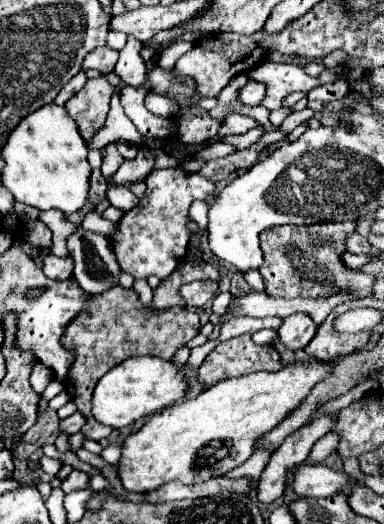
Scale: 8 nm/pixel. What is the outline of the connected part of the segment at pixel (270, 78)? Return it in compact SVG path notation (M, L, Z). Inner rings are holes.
M262 62L246 76L254 82L260 82L266 86L266 96L260 102L260 106L268 110L278 110L284 106L284 98L296 90L310 92L312 88L320 84L334 82L340 76L346 76L348 72L344 68L326 68L320 78L310 78L300 66L296 64L274 64L274 62Z

